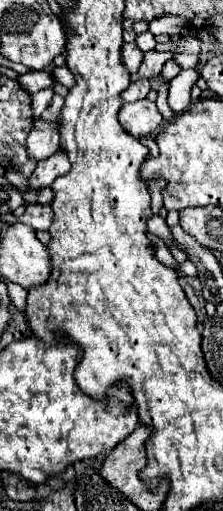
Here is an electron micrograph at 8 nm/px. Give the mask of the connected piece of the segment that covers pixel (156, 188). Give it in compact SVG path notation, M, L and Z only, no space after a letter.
M156 178L156 180L150 180L148 186L150 186L150 192L152 192L152 212L158 214L158 210L162 208L162 188L164 188L164 180Z

